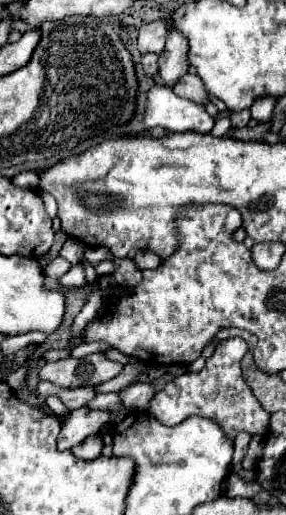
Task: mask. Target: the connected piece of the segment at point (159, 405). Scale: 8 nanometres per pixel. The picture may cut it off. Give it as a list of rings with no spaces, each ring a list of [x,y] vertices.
[[[229,338],[219,342],[215,354],[207,360],[201,372],[181,374],[179,378],[169,382],[161,392],[155,394],[155,398],[149,404],[149,414],[159,418],[159,422],[167,426],[179,424],[185,418],[197,414],[215,420],[231,436],[237,436],[239,432],[267,434],[269,414],[261,408],[261,404],[253,396],[253,390],[247,386],[241,374],[239,362],[245,352],[247,352],[247,344],[241,338]]]

